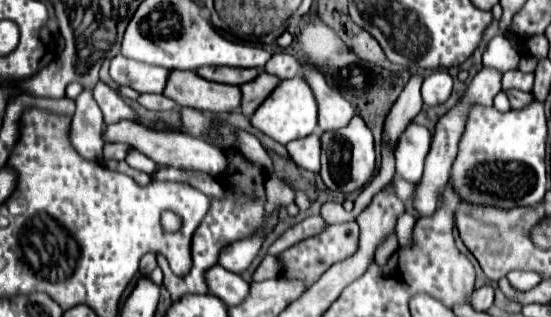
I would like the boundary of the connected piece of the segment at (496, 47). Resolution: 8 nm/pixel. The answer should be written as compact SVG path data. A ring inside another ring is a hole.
M497 36L489 42L489 48L483 54L483 64L485 66L493 66L499 72L505 70L515 70L519 66L521 54L513 50L513 46L509 44L509 40L505 36Z

